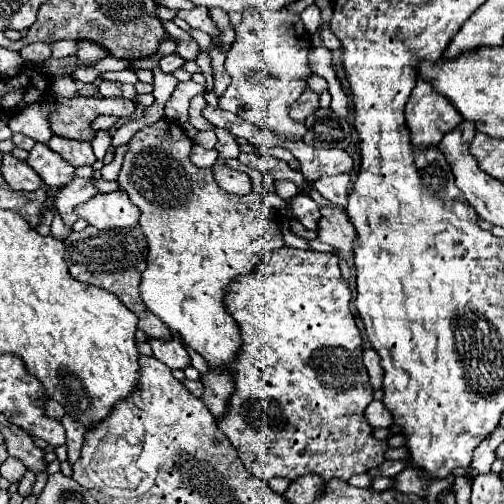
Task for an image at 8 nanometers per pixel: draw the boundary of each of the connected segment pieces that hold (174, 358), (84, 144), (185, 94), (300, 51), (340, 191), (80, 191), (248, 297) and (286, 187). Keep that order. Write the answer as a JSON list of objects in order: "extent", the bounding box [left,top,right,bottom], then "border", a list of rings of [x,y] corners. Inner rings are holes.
[{"extent":[150,335,190,369],"border":[[[174,335],[170,341],[160,341],[160,339],[150,339],[154,357],[166,363],[170,369],[186,369],[190,365],[190,355],[186,347],[182,345],[180,335]]]},{"extent":[46,135,96,167],"border":[[[52,135],[52,139],[46,145],[54,153],[62,155],[62,159],[68,161],[72,167],[82,167],[82,165],[94,165],[96,163],[96,157],[92,153],[92,145],[88,141],[76,141],[76,139]]]},{"extent":[164,81,206,125],"border":[[[194,81],[180,83],[180,85],[174,89],[170,101],[166,103],[166,109],[164,109],[164,111],[166,111],[166,117],[172,119],[172,121],[178,123],[178,125],[184,125],[184,123],[188,121],[186,107],[188,107],[190,99],[192,99],[194,95],[200,95],[202,91],[206,91],[206,85],[200,85],[200,83],[194,83]]]},{"extent":[218,7,312,139],"border":[[[288,7],[284,11],[270,13],[270,17],[258,11],[244,11],[242,23],[236,29],[236,43],[230,47],[226,55],[226,71],[232,77],[230,87],[218,97],[218,107],[230,111],[244,121],[262,127],[266,131],[276,131],[284,137],[302,139],[306,133],[304,123],[290,119],[288,105],[300,97],[304,91],[304,79],[312,73],[308,67],[308,53],[312,49],[312,41],[308,31],[304,29],[300,15],[290,13]],[[266,67],[274,77],[266,81],[252,79],[252,71]]]},{"extent":[314,173,350,205],"border":[[[346,173],[342,175],[332,175],[332,177],[322,177],[314,181],[314,187],[318,189],[318,193],[326,199],[330,199],[334,205],[346,205],[348,201],[348,183],[350,177]]]},{"extent":[56,177,98,227],"border":[[[76,177],[76,181],[58,191],[56,209],[68,227],[72,227],[72,223],[78,219],[78,215],[74,215],[74,207],[86,203],[94,195],[98,195],[98,187],[92,183],[92,179],[82,177]]]},{"extent":[218,247,388,487],"border":[[[282,247],[266,253],[264,261],[260,261],[252,273],[248,273],[246,277],[238,277],[226,293],[226,309],[230,311],[230,315],[236,319],[236,323],[240,325],[240,333],[242,333],[242,349],[238,353],[238,359],[234,363],[234,383],[236,383],[236,391],[230,399],[230,409],[228,415],[218,423],[218,427],[224,431],[224,435],[230,439],[230,443],[234,445],[234,449],[238,451],[244,467],[256,475],[258,479],[262,479],[264,483],[268,483],[274,477],[286,477],[290,481],[298,479],[300,475],[308,475],[314,473],[322,479],[322,487],[328,485],[328,481],[332,479],[340,479],[340,481],[348,481],[352,475],[360,475],[366,473],[374,467],[378,467],[384,461],[384,451],[388,449],[386,441],[378,441],[372,435],[372,427],[364,417],[364,409],[370,405],[372,401],[372,385],[368,381],[368,371],[362,363],[362,335],[356,327],[356,319],[350,311],[350,287],[348,283],[342,279],[340,275],[340,267],[338,267],[338,257],[332,253],[316,253],[316,251],[300,251],[292,247]]]},{"extent":[274,181,298,201],"border":[[[274,181],[274,191],[278,197],[282,197],[284,201],[290,201],[292,197],[298,195],[298,187],[292,181]]]}]

